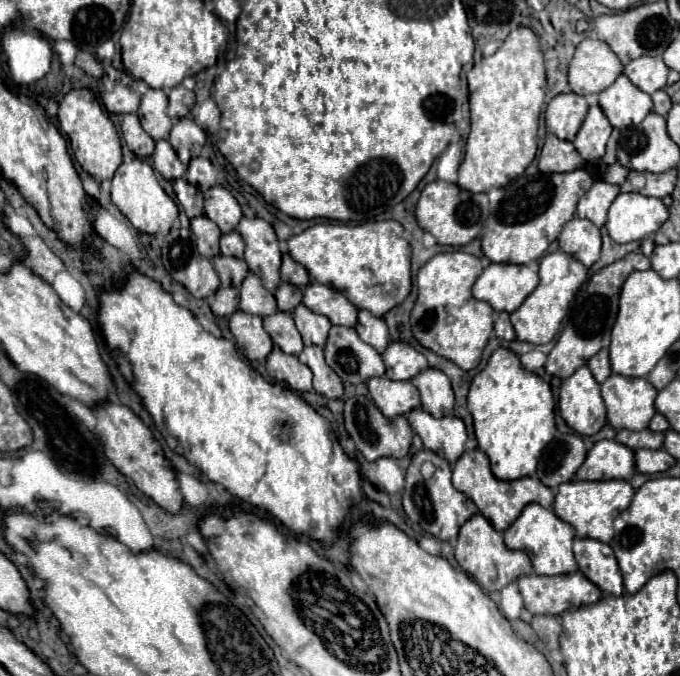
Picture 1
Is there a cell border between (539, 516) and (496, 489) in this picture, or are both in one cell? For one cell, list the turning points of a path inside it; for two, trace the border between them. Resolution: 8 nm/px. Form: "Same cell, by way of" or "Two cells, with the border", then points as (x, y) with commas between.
Two cells, with the border (503, 534), (515, 522), (515, 519), (519, 517), (521, 511), (527, 505), (538, 503), (541, 507), (545, 507), (545, 509), (552, 508)

